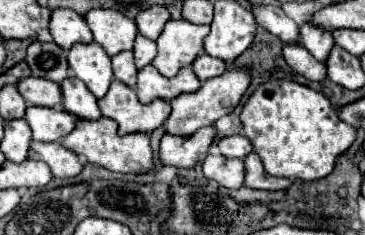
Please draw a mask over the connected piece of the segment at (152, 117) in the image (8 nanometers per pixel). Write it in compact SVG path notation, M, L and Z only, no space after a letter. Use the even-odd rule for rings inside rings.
M116 79L112 81L108 93L98 99L98 107L104 117L110 117L118 123L118 135L128 135L136 131L150 133L158 129L172 111L170 103L164 99L142 105L136 99L134 89Z

